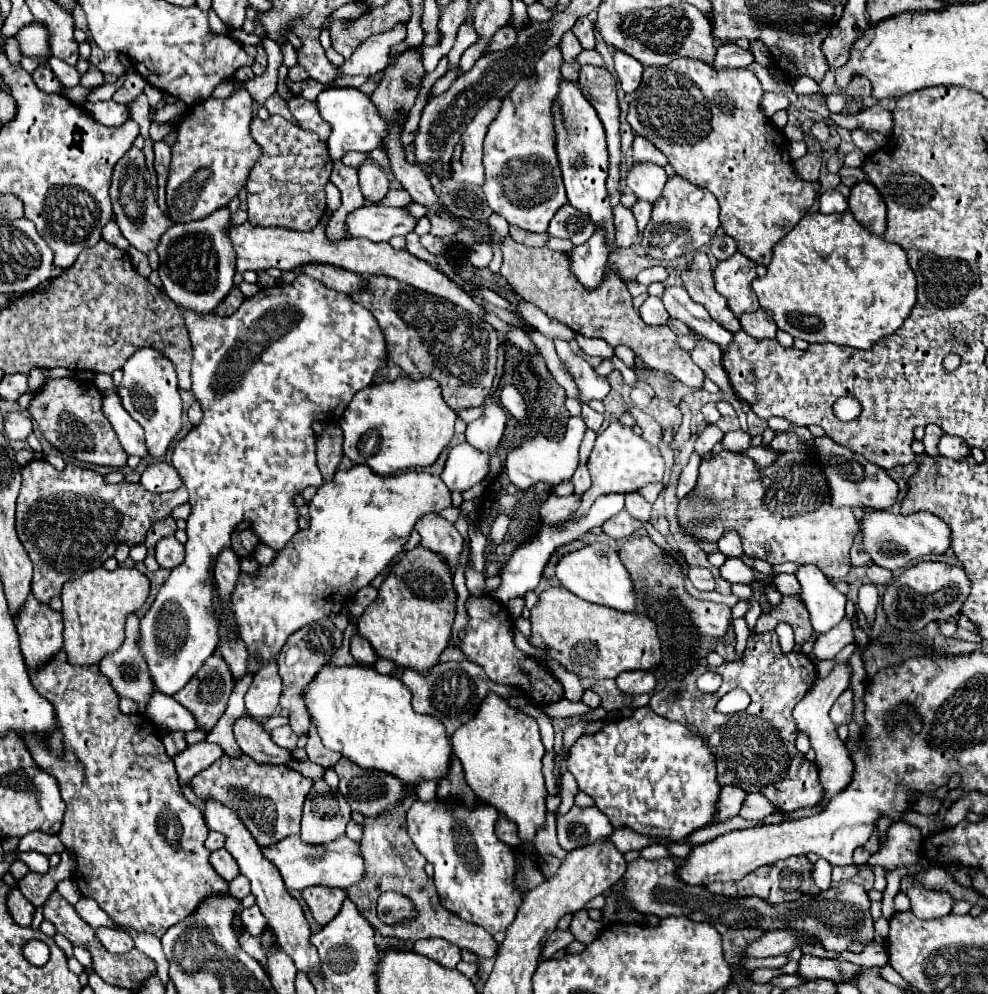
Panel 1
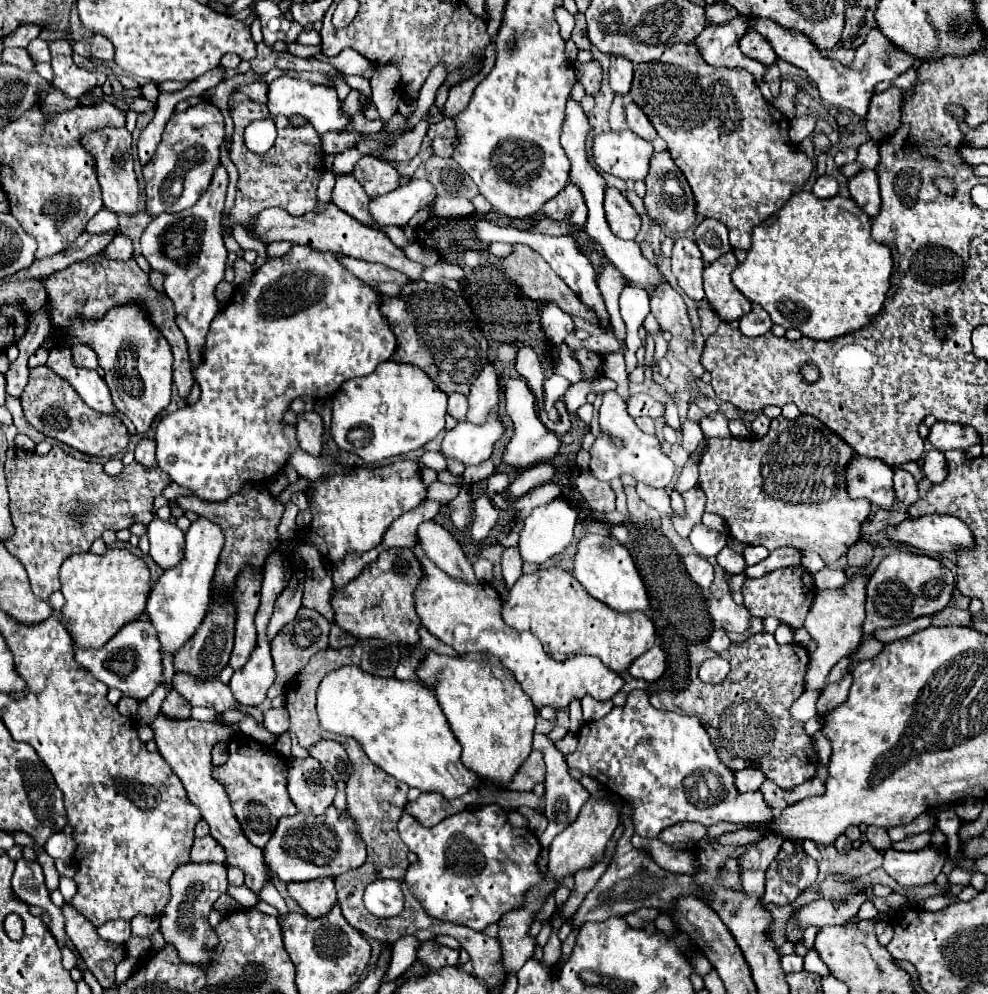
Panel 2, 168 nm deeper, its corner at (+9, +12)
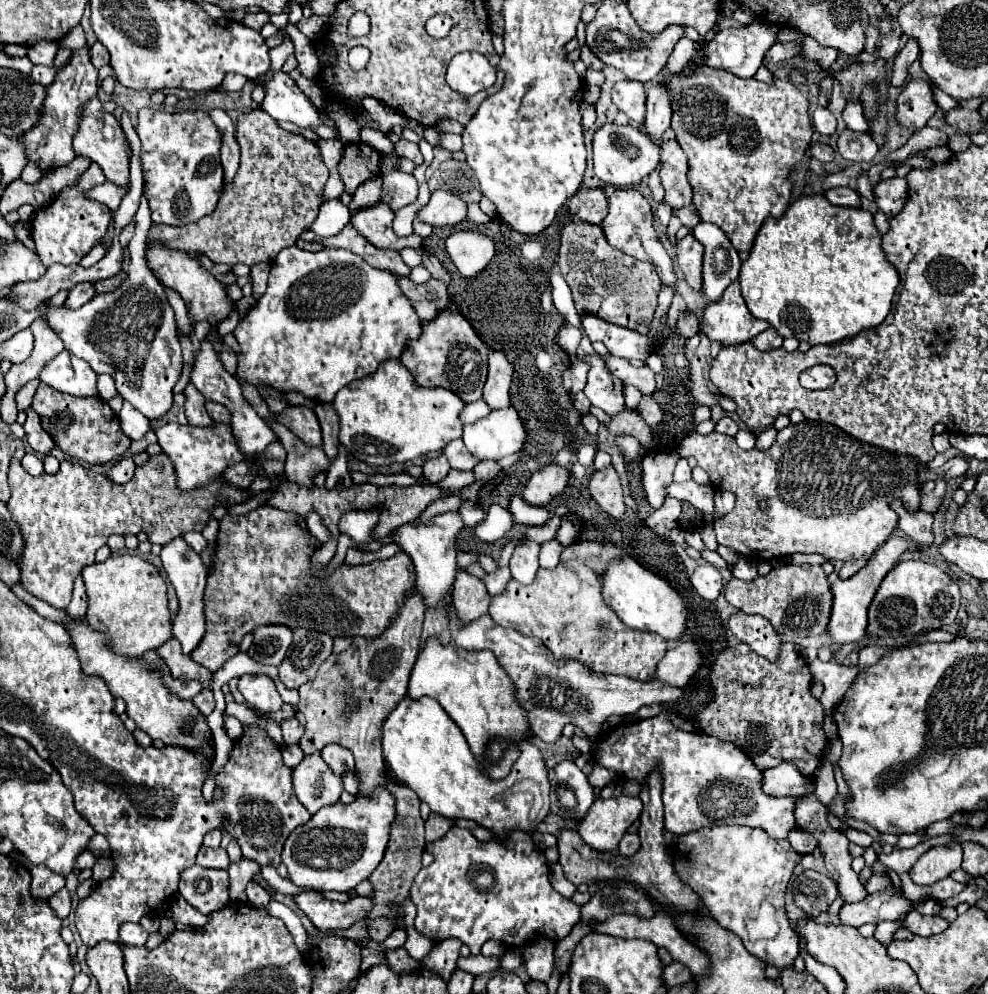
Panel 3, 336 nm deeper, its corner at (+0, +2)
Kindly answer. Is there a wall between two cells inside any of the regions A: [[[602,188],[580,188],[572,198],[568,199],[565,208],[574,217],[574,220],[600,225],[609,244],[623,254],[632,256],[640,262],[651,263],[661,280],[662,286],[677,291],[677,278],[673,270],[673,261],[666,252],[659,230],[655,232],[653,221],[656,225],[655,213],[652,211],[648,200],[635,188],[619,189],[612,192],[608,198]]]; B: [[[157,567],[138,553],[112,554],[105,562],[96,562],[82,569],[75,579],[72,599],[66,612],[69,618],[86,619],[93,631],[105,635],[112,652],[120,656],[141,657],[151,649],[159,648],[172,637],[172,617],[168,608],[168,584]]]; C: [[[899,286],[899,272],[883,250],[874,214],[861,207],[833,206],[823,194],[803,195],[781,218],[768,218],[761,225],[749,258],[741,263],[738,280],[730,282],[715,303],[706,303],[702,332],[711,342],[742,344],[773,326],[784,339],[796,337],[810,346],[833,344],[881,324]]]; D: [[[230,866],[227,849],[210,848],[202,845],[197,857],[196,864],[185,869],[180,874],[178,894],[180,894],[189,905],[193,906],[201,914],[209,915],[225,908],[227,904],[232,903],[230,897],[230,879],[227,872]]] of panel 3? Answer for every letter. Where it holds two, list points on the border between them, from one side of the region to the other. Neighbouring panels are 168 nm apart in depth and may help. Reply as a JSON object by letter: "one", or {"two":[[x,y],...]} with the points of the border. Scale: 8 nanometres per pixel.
{"A":{"two":[[608,198],[607,213],[600,225]]},"B":{"two":[[81,576],[86,599],[84,616]]},"C":{"two":[[738,280],[740,292],[748,311],[755,317],[764,319],[770,325]]},"D":{"two":[[196,863],[201,866],[226,870]]}}

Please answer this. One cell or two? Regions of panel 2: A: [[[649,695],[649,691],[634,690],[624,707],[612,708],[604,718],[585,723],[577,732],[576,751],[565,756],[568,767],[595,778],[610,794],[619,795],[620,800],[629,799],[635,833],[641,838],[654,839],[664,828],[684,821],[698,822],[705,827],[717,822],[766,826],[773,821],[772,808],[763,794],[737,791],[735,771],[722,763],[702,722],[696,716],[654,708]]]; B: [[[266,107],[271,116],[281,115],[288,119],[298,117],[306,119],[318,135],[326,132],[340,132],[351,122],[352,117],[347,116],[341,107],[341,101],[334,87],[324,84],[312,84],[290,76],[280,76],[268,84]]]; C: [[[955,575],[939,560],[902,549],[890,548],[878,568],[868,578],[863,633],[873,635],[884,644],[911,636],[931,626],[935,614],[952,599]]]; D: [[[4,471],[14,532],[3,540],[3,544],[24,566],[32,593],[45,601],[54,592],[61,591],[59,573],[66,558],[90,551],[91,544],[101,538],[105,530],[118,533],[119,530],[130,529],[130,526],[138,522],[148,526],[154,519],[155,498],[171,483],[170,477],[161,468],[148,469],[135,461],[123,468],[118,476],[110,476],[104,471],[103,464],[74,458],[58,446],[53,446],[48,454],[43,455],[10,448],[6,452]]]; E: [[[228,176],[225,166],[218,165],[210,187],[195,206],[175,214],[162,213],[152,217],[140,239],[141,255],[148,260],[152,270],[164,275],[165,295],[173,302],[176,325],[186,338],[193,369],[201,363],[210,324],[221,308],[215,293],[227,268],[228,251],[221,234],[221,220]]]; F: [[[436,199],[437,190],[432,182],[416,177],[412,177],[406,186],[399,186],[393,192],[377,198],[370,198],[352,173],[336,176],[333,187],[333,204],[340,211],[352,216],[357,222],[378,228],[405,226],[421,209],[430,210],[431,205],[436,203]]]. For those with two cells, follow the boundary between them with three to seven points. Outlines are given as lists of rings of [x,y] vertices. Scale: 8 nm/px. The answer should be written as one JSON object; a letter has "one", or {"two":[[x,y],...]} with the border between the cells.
{"A":"one","B":"one","C":{"two":[[932,617],[917,617],[903,624],[879,628],[873,634]]},"D":"one","E":"one","F":{"two":[[373,198],[368,203],[368,212],[374,225]]}}

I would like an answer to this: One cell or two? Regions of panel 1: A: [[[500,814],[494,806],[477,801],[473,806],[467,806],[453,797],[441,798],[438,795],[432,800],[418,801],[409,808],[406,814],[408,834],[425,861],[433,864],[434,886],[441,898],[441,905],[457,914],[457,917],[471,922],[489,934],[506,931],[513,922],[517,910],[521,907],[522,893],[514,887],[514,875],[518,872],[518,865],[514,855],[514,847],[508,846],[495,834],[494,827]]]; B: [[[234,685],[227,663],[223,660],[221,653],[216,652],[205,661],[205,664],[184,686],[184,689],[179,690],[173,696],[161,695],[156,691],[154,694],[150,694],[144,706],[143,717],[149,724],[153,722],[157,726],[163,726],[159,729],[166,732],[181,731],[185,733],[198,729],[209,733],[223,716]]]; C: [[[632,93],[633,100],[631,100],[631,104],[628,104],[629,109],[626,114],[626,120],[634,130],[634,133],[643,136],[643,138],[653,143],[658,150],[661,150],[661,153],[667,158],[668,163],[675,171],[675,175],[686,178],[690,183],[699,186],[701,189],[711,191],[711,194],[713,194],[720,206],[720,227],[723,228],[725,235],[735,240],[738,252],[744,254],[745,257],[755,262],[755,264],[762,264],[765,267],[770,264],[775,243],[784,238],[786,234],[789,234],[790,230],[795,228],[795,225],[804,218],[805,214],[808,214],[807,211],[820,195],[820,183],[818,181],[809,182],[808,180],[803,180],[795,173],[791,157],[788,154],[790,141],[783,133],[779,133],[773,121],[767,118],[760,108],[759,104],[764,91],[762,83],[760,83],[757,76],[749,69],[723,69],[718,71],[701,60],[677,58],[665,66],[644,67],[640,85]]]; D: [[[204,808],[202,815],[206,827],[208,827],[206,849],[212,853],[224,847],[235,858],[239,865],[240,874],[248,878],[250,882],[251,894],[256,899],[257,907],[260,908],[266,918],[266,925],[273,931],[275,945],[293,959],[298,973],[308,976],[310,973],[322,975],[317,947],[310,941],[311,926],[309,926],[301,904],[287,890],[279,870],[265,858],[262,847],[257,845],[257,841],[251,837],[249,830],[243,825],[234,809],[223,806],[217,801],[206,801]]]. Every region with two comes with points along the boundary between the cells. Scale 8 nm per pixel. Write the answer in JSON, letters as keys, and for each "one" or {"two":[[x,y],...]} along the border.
{"A":"one","B":{"two":[[171,697],[190,713],[197,728]]},"C":"one","D":{"two":[[208,829],[217,830],[225,837],[224,846]]}}

